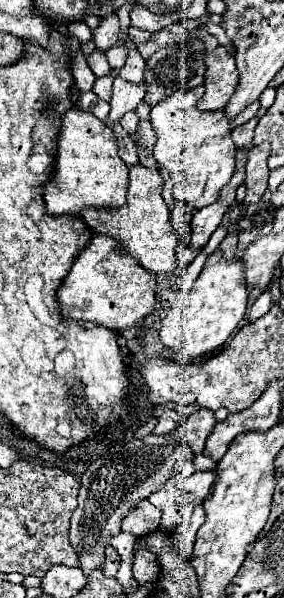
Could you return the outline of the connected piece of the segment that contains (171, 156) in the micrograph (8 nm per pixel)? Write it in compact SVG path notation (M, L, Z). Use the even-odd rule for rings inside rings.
M204 86L194 90L180 90L156 104L150 112L150 122L156 132L154 156L158 164L168 170L172 180L174 198L200 210L216 202L218 192L230 182L234 174L236 148L230 138L232 124L224 118L224 112L202 112L196 108L196 100L204 94Z

